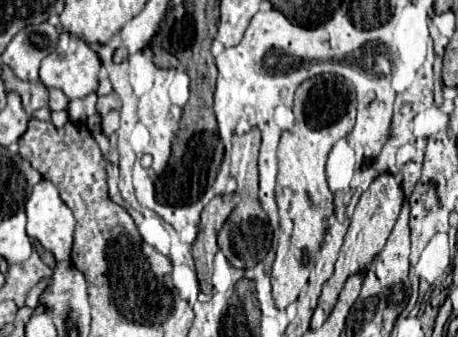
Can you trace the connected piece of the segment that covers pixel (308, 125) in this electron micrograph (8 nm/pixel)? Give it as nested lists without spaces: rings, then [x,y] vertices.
[[[317,75],[299,85],[293,103],[295,125],[283,133],[279,141],[279,175],[275,199],[279,205],[281,231],[289,235],[289,249],[273,263],[271,283],[277,309],[285,309],[293,303],[309,279],[311,255],[321,249],[323,235],[327,231],[327,219],[333,215],[333,193],[327,185],[325,161],[337,139],[345,137],[355,123],[355,103],[335,75]]]

